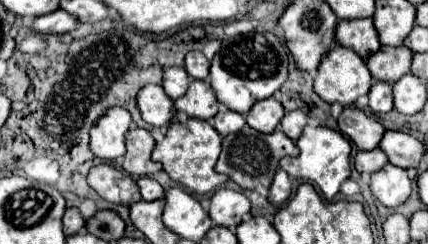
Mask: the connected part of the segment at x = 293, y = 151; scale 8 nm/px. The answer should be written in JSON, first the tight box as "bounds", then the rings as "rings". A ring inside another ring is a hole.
{"bounds":[215,126,297,190],"rings":[[[245,126],[241,132],[229,134],[223,138],[223,152],[217,160],[215,170],[221,174],[227,174],[243,190],[255,190],[257,186],[267,188],[273,182],[275,170],[283,156],[297,156],[297,146],[289,136],[281,132],[281,128],[277,128],[273,134],[261,134]]]}

